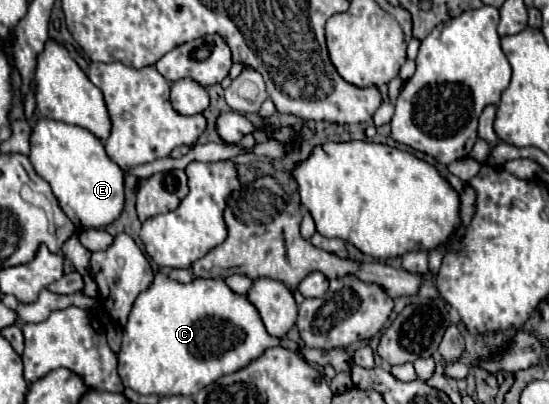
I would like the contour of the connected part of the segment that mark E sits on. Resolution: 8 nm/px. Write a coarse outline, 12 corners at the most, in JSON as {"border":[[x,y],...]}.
{"border":[[40,118],[30,162],[76,230],[114,222],[124,172],[92,132]]}

